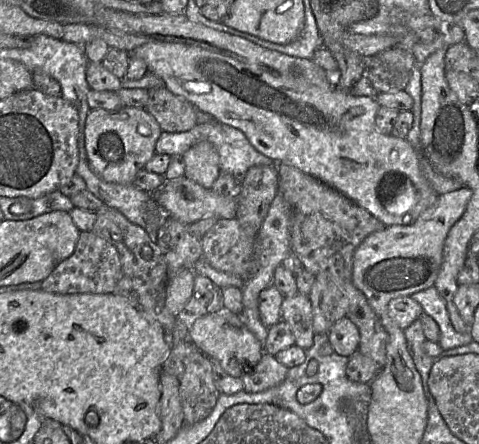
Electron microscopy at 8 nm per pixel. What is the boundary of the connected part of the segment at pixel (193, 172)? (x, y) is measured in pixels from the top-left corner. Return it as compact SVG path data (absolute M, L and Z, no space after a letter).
M200 141L189 148L183 155L184 176L211 189L220 173L219 153L209 141Z

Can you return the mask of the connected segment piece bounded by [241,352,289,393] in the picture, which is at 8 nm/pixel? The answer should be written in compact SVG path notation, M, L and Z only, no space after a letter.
M264 352L257 366L242 375L244 390L257 393L275 387L285 380L288 369L275 356Z

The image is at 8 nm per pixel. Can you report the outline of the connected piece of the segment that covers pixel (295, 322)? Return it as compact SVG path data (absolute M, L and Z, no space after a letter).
M298 292L294 296L284 296L281 305L282 319L285 320L294 335L295 344L304 350L309 349L314 343L313 312L310 298Z

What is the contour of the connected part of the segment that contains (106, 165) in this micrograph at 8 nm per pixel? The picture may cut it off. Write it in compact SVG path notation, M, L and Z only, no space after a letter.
M145 109L90 110L85 123L84 136L88 162L102 179L118 184L133 184L136 174L156 154L155 146L163 130Z

